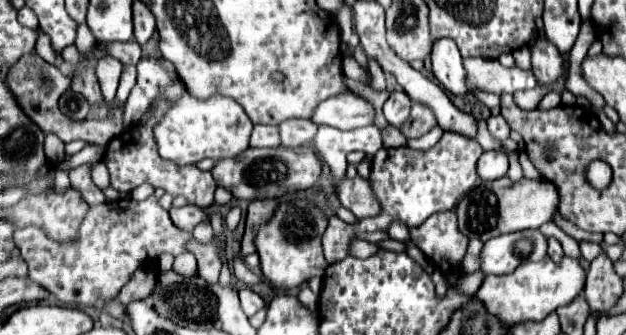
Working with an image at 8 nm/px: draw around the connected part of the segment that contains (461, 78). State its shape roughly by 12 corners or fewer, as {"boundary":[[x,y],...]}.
{"boundary":[[435,39],[433,75],[455,95],[465,95],[461,53],[451,39]]}

